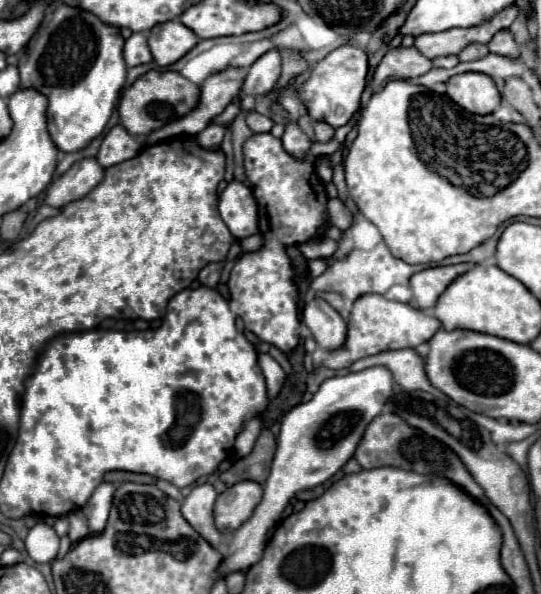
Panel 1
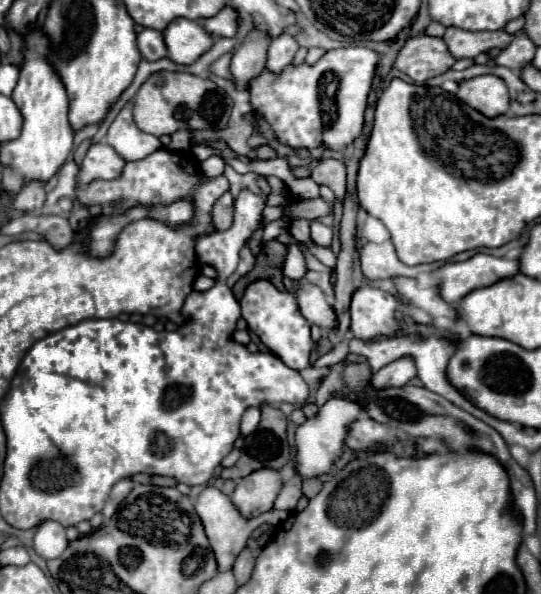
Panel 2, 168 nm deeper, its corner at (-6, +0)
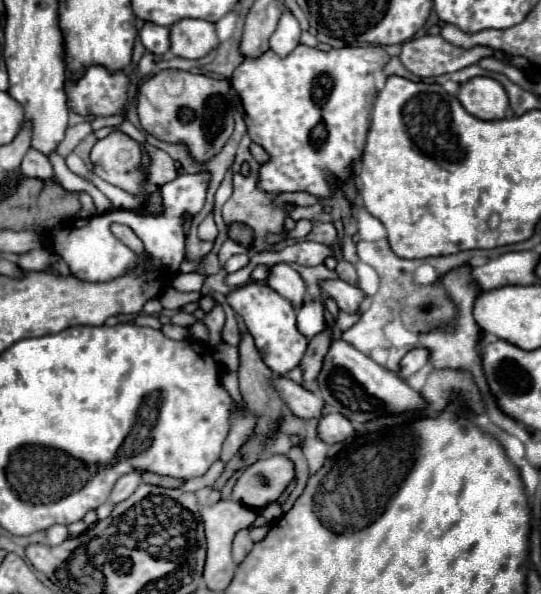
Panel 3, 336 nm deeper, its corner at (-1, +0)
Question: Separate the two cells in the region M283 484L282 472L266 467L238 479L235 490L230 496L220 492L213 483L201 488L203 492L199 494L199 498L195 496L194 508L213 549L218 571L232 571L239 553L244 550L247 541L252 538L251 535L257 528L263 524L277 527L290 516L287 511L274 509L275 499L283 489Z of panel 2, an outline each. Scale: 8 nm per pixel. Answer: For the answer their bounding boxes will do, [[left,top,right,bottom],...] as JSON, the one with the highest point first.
[[230,468,283,518],[194,483,290,571]]

